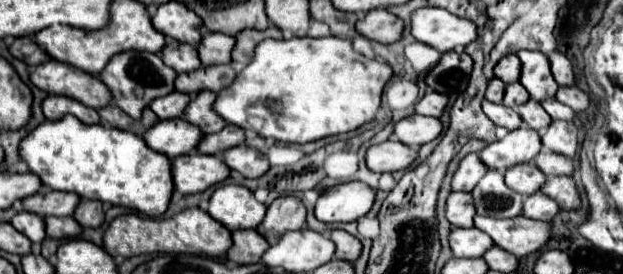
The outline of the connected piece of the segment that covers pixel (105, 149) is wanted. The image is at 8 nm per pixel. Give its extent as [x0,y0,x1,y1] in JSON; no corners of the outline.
[19,115,173,217]

